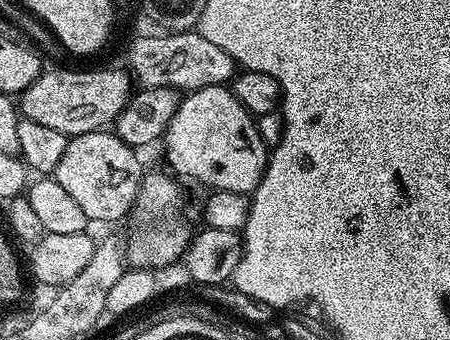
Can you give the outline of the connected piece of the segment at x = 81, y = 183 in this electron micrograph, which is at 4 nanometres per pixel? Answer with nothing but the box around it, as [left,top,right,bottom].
[54,129,142,222]

